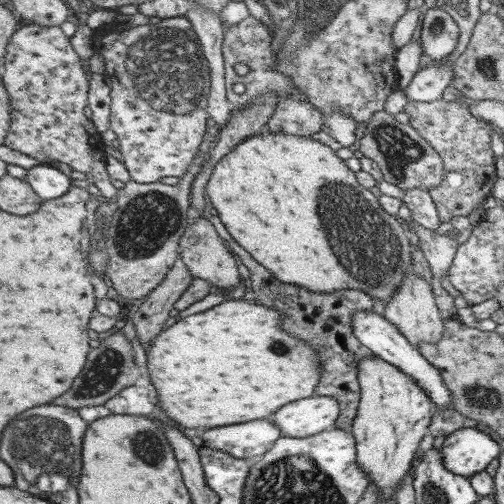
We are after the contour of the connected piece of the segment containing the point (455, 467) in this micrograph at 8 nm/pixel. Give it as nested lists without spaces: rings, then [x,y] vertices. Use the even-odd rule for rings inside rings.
[[[461,428],[448,434],[440,449],[445,470],[467,479],[484,470],[499,452],[499,446],[487,433],[473,428]]]

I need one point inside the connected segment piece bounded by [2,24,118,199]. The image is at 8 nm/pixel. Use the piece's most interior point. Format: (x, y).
(49, 88)

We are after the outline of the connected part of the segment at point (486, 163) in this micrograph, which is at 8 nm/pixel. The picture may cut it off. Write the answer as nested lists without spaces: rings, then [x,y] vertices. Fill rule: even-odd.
[[[461,98],[458,101],[447,102],[440,99],[431,102],[407,101],[405,106],[403,106],[403,112],[409,116],[408,123],[411,128],[417,130],[417,134],[439,154],[443,164],[443,178],[437,186],[428,189],[430,198],[435,205],[438,219],[440,222],[447,222],[452,216],[471,214],[475,208],[483,204],[485,198],[491,196],[491,190],[495,183],[495,157],[489,145],[489,140],[491,140],[490,133],[494,128],[485,121],[475,118],[469,112],[469,101]]]

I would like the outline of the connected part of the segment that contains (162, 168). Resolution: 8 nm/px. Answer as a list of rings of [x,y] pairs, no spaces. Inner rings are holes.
[[[177,16],[175,18],[162,19],[157,24],[144,24],[135,26],[133,28],[119,31],[119,21],[113,20],[111,24],[107,25],[107,29],[102,31],[102,34],[97,36],[98,52],[104,57],[105,72],[104,77],[106,82],[112,86],[112,100],[111,107],[111,129],[116,134],[120,144],[120,152],[124,163],[127,165],[132,180],[137,183],[157,183],[161,178],[169,178],[169,176],[176,176],[179,178],[186,178],[189,173],[189,168],[195,160],[195,156],[201,150],[201,144],[205,140],[207,128],[209,128],[209,93],[212,85],[211,68],[209,60],[204,54],[204,50],[200,44],[199,36],[194,28],[192,21],[187,16]]]

